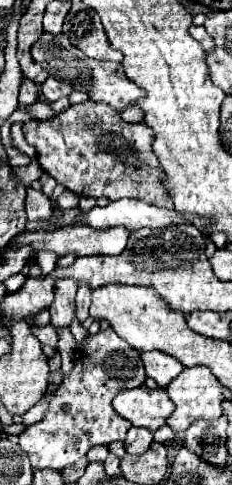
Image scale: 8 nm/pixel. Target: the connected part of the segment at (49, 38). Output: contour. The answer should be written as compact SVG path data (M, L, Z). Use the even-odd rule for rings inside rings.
M43 31L43 35L39 37L39 41L31 47L31 57L33 57L33 61L37 65L41 65L43 69L47 69L47 73L53 75L55 79L69 83L77 91L89 93L89 97L93 101L107 103L115 111L123 111L127 105L133 105L137 99L143 97L143 89L139 89L133 81L127 79L127 75L123 73L123 67L119 63L95 61L95 59L85 57L79 49L75 49L71 45L71 41L67 41L67 37L63 33L59 37L55 37L55 35Z

